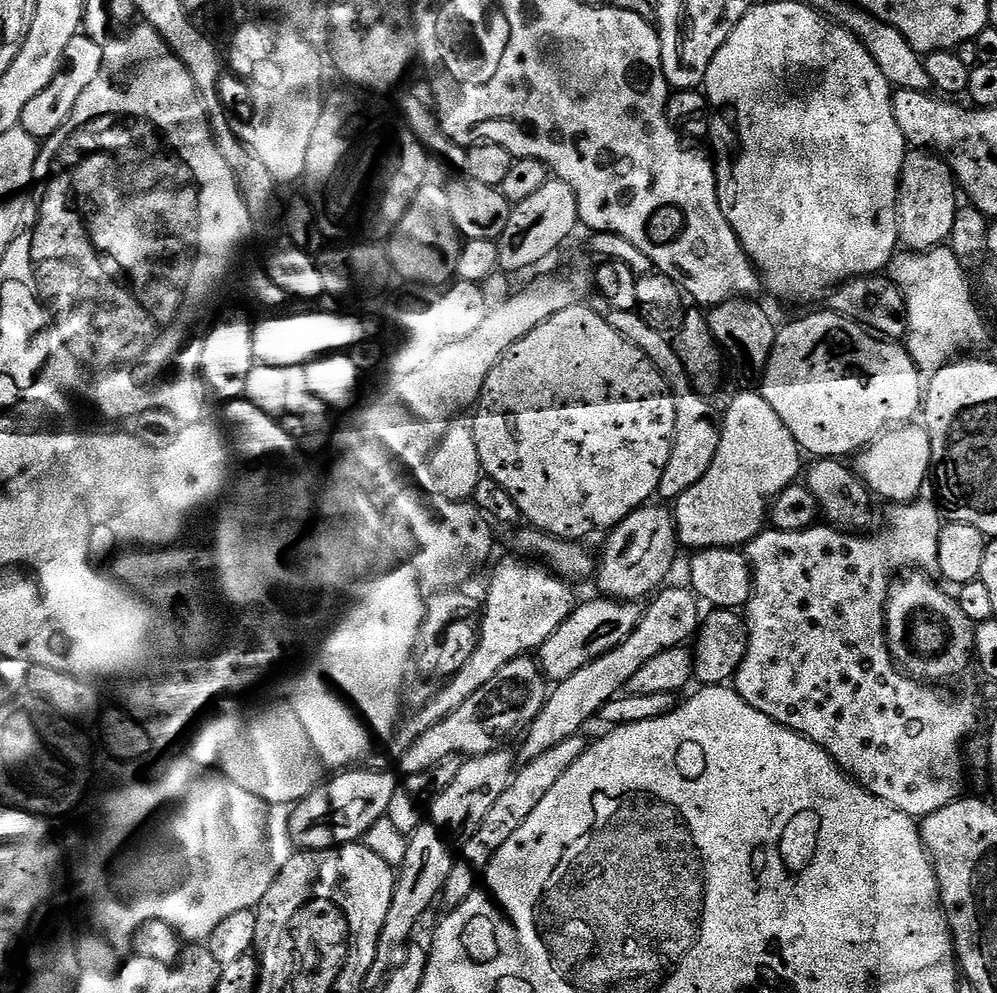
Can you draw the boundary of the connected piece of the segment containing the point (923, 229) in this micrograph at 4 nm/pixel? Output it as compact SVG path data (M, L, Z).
M912 150L904 159L900 171L900 191L898 193L898 211L900 213L900 244L914 252L928 252L931 248L941 247L949 239L958 209L956 202L958 184L954 173L946 161L931 150Z

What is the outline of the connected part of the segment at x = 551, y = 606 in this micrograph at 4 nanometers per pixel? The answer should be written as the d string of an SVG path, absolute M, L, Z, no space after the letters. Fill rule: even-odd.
M504 560L497 566L488 584L488 597L482 600L480 635L470 658L457 672L452 673L445 683L449 684L438 689L436 697L417 716L409 720L407 717L399 725L391 741L396 754L403 754L426 730L438 726L442 718L454 714L454 710L458 710L458 706L467 702L476 691L482 690L482 686L486 686L486 682L490 682L490 678L494 678L502 666L520 656L535 653L544 645L546 638L550 638L550 634L554 634L554 630L558 630L558 626L570 618L572 609L578 604L578 599L572 593L573 585L563 576L537 564L527 564L524 560Z

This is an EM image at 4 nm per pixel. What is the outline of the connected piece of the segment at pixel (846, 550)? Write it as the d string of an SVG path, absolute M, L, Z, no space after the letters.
M917 498L908 504L892 504L889 507L888 521L877 536L849 534L835 526L823 526L824 528L813 526L797 532L779 532L777 528L769 527L759 532L746 546L748 562L752 565L752 597L748 599L746 605L748 649L746 658L734 677L736 693L746 702L750 702L754 710L762 710L766 718L774 718L774 722L786 726L791 732L799 732L800 735L813 740L818 746L822 746L822 750L826 750L826 754L834 758L841 772L859 782L870 794L882 798L882 802L894 805L898 810L902 810L913 818L923 818L934 814L965 795L966 745L970 738L977 735L976 727L980 724L980 716L976 713L974 701L951 700L950 697L940 693L943 691L939 687L913 680L911 676L901 671L896 661L892 659L891 650L888 649L888 633L884 627L884 608L888 604L888 591L892 589L894 577L905 570L932 570L937 567L938 538L942 527L941 509L939 507L936 509L930 501L924 499Z

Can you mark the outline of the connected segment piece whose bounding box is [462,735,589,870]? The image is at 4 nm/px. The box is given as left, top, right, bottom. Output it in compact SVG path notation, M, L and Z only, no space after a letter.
M583 735L566 738L558 742L554 750L546 750L546 754L538 754L538 758L523 763L520 766L522 768L517 767L512 781L498 797L498 802L494 802L490 814L482 818L482 826L478 826L478 830L474 830L474 834L464 844L463 859L468 859L474 867L480 868L479 870L487 869L494 854L498 854L498 850L502 850L502 846L506 846L506 841L516 833L518 826L522 826L522 822L526 822L526 818L534 814L538 802L542 802L542 798L546 798L550 790L554 790L554 782L558 782L558 778L562 778L562 774L566 774L566 770L570 770L570 766L574 766L578 758L582 758L589 745L589 741L584 739Z

